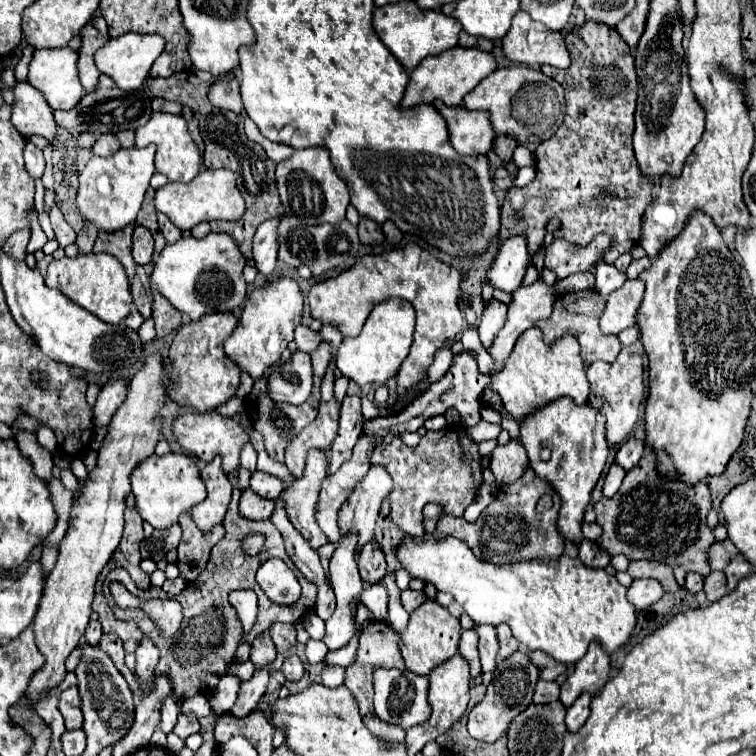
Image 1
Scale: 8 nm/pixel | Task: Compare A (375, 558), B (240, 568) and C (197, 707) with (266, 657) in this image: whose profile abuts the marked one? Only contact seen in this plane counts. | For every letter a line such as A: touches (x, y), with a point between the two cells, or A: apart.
A: apart
B: touches (258, 635)
C: apart

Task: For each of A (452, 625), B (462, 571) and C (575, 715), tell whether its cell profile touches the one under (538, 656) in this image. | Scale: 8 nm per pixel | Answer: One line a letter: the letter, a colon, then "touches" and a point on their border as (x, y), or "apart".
A: apart
B: touches (550, 656)
C: apart

